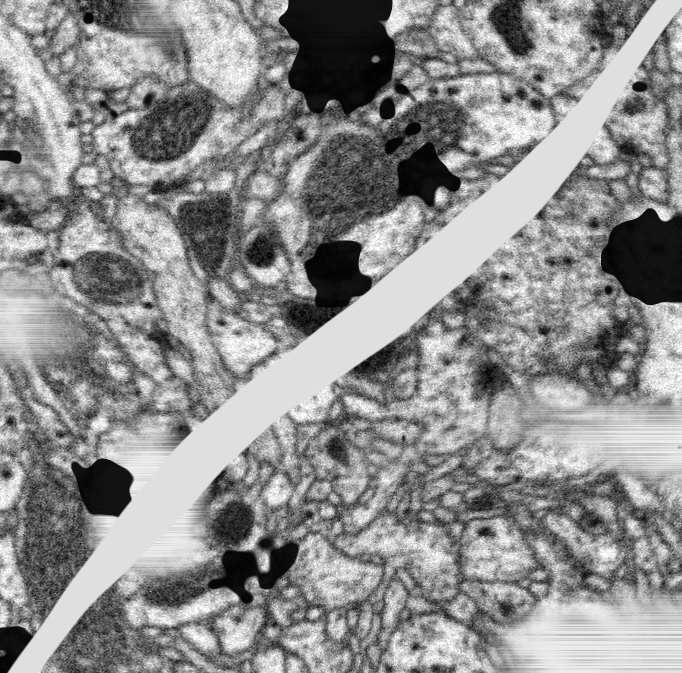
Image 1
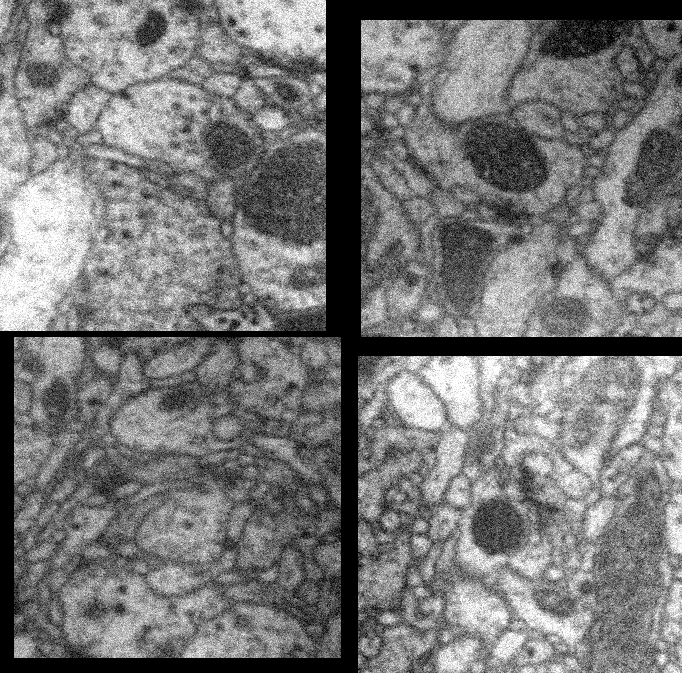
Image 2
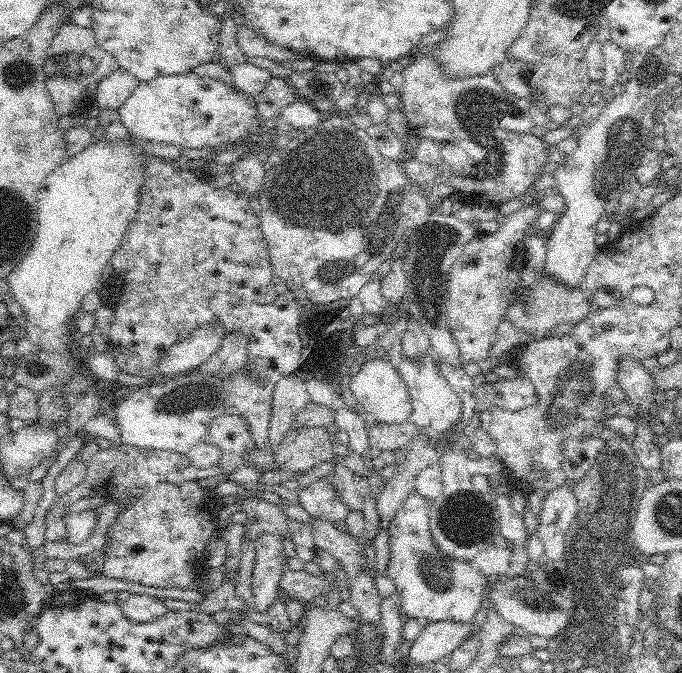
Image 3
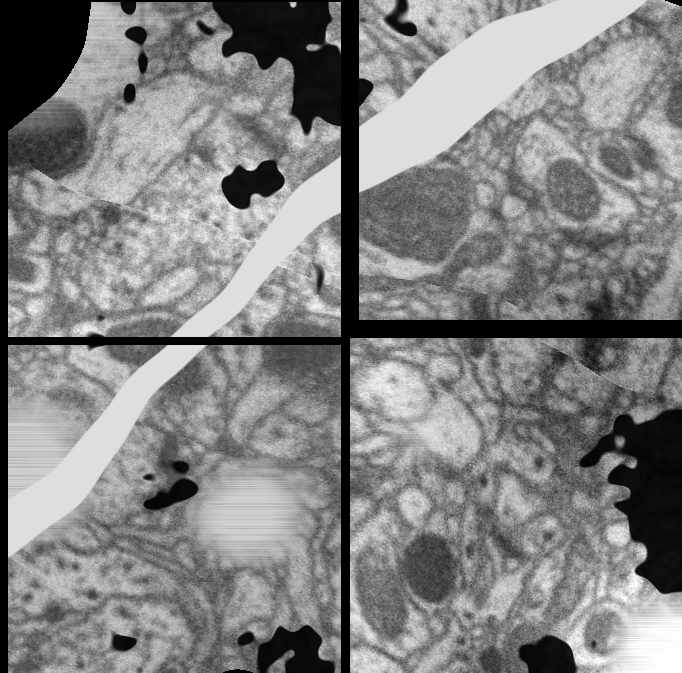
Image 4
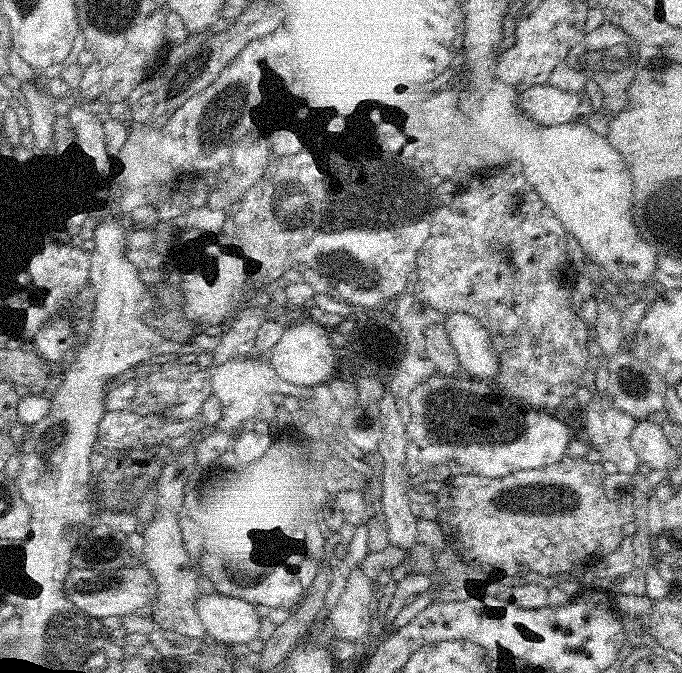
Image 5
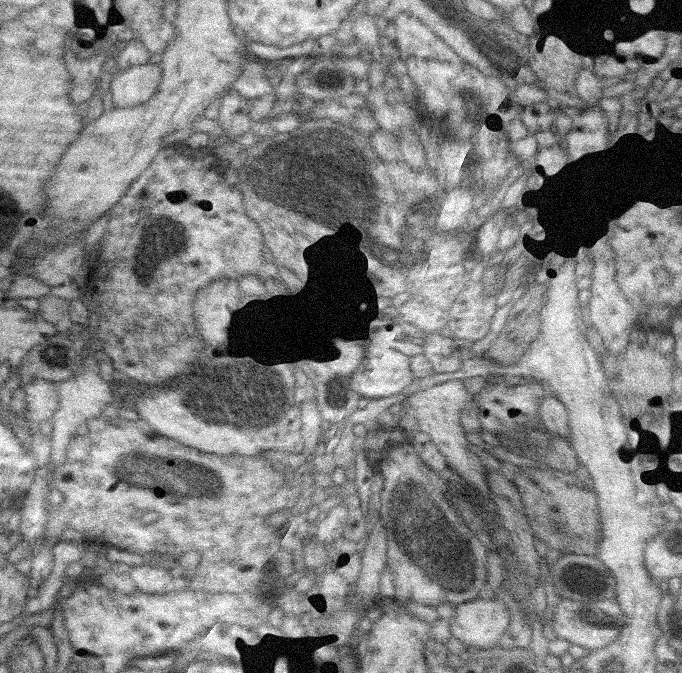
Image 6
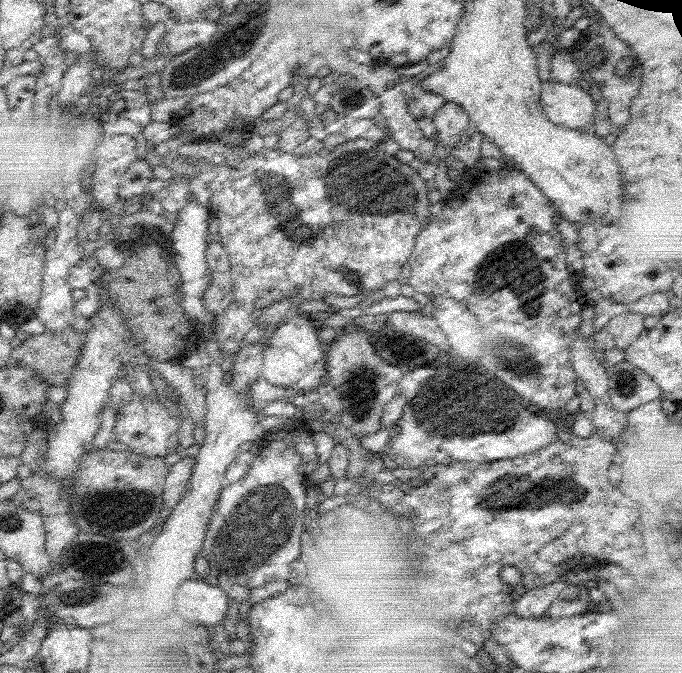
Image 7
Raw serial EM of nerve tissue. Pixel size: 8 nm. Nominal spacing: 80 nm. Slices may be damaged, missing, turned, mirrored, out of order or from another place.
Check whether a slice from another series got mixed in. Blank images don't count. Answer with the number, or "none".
none

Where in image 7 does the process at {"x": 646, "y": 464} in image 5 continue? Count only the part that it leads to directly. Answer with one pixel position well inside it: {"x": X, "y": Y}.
{"x": 648, "y": 421}

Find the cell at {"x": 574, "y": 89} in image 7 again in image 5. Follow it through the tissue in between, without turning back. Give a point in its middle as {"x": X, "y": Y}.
{"x": 547, "y": 105}

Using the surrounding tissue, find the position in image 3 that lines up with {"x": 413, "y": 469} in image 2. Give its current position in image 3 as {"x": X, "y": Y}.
{"x": 383, "y": 464}

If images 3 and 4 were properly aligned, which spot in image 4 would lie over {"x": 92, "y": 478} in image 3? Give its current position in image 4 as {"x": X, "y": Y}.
{"x": 17, "y": 384}

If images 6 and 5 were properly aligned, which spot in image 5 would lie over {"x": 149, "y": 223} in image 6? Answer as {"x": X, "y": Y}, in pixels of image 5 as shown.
{"x": 515, "y": 230}

